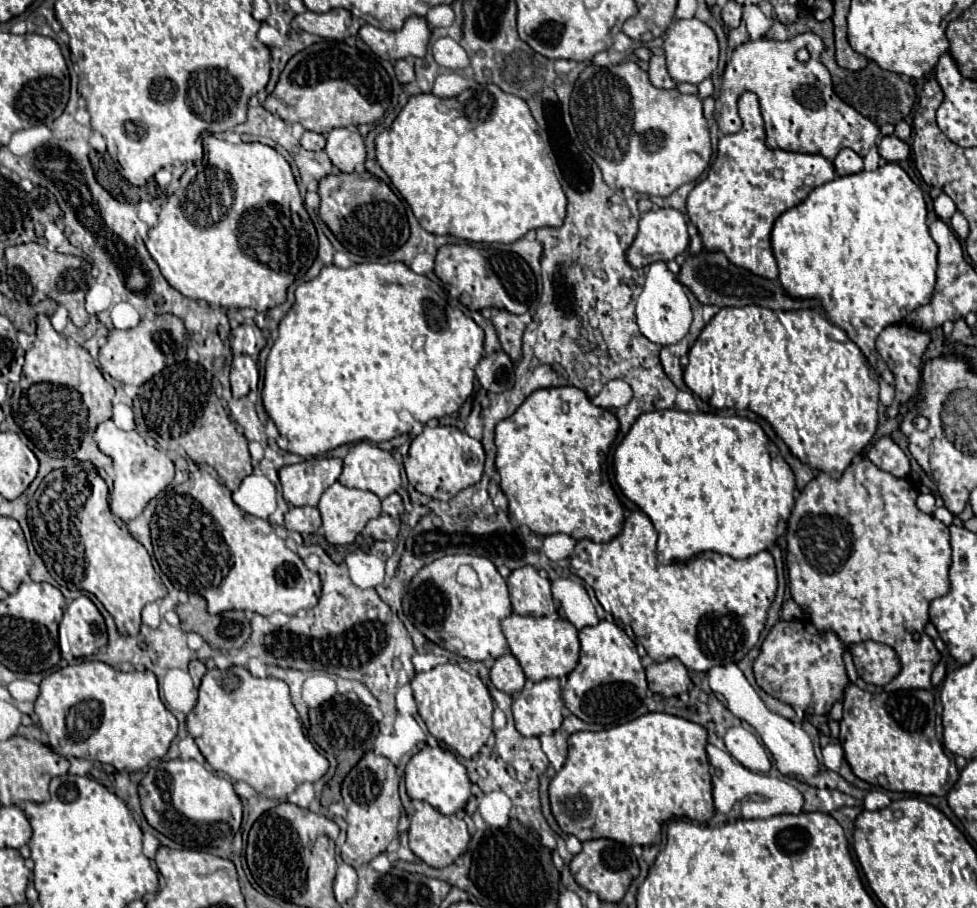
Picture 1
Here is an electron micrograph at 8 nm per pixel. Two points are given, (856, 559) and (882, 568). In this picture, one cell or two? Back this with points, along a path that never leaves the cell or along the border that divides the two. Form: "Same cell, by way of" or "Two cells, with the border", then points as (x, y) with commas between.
Same cell, by way of (867, 564)

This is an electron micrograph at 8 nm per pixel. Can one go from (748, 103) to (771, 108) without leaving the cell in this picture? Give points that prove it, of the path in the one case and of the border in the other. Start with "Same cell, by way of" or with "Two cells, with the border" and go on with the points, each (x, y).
Two cells, with the border (726, 136), (740, 131), (743, 121), (738, 111), (738, 99), (743, 92), (753, 91), (759, 97), (760, 109), (764, 118), (765, 140), (769, 148)

